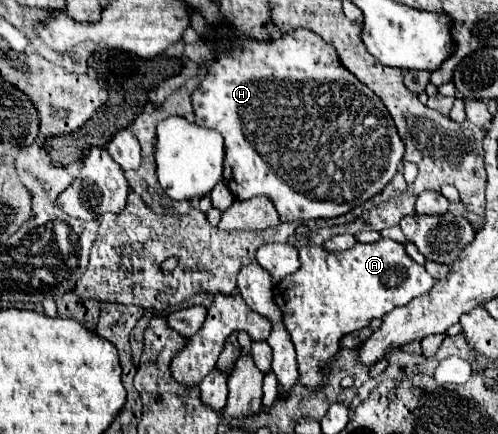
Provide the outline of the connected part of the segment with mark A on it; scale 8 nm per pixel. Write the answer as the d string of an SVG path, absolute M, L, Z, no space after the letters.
M380 238L374 244L356 244L344 252L326 252L322 246L298 248L300 268L274 286L274 300L282 312L284 328L292 336L298 354L298 370L302 386L316 390L324 386L324 370L330 366L334 354L340 350L342 336L366 328L374 318L386 316L396 306L408 304L412 298L428 292L434 286L434 278L416 264L404 250L404 244L392 238Z

